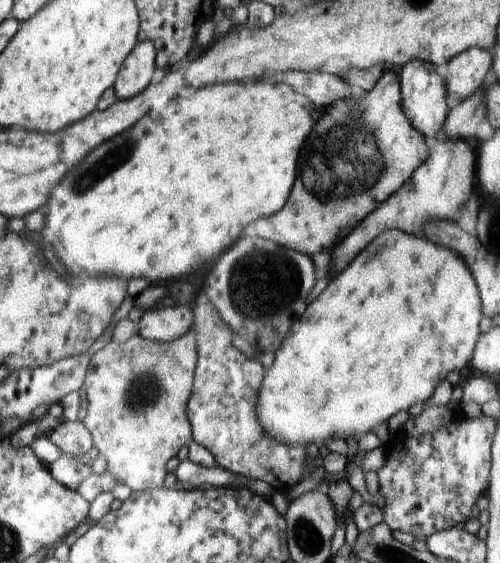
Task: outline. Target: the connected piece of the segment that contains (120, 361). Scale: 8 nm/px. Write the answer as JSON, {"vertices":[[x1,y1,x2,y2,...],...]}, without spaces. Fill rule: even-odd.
{"vertices":[[189,330,177,340,157,342,135,333,127,342,112,341,88,360,83,387,87,396,87,415,83,426,89,430,99,456,107,460,107,472,126,484,132,491,163,487,167,462,177,456,183,446,191,446,192,426,187,416,199,352,195,330]]}

